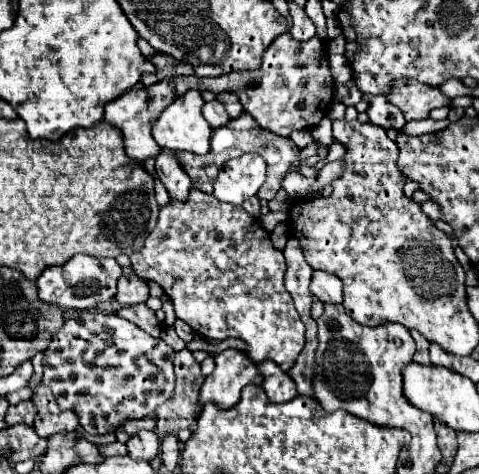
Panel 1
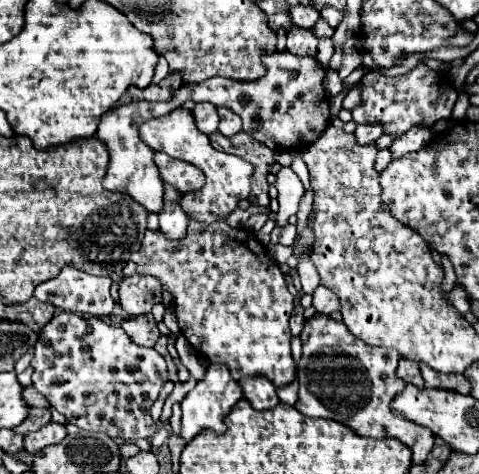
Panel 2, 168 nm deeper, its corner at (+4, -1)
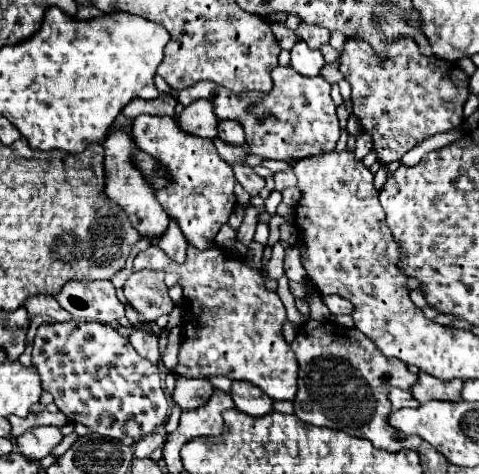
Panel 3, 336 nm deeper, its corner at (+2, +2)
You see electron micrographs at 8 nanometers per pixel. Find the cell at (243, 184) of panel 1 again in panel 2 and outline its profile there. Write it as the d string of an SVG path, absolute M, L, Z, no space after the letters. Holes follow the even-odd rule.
M177 109L171 111L165 117L149 119L139 127L139 137L143 139L145 145L149 145L153 151L167 153L173 159L181 159L185 163L191 163L199 167L205 175L205 185L199 191L189 191L183 193L179 199L179 205L183 211L201 223L213 223L219 217L227 217L233 209L237 209L237 203L241 199L249 197L251 191L251 177L253 177L253 165L249 165L241 157L215 151L209 143L209 137L197 131L197 125L193 123L193 115L187 109Z

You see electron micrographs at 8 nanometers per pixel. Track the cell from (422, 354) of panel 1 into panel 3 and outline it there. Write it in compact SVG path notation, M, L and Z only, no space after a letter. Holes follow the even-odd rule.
M393 388L393 390L389 392L389 400L391 400L391 404L393 404L393 410L397 410L397 408L405 408L405 406L411 406L411 408L419 406L419 402L411 396L411 390Z

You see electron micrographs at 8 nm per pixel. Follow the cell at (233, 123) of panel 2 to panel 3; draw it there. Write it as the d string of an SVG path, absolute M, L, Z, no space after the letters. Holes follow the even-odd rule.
M221 120L219 122L219 138L227 140L229 144L245 144L243 126L235 120Z

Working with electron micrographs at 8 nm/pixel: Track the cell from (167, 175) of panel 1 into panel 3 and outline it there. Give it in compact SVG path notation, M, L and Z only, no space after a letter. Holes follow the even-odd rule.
M169 220L167 232L163 232L163 236L157 240L157 246L163 248L167 252L167 256L177 262L185 260L187 240L185 240L183 232L179 232L179 224L175 224L175 220Z

